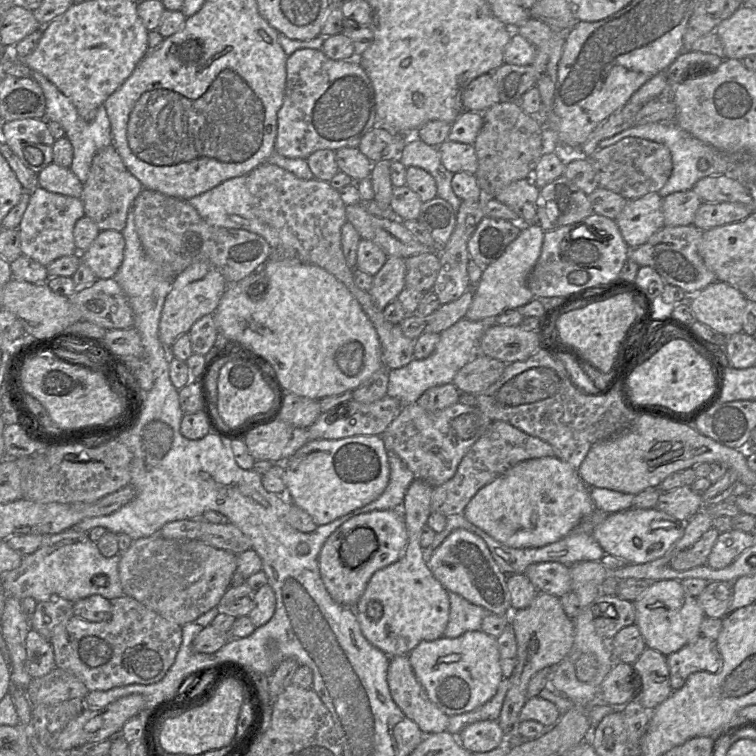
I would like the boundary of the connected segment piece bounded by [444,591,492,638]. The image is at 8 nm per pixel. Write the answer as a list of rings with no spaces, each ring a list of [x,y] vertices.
[[[448,591],[450,615],[444,636],[455,638],[467,631],[481,629],[482,621],[489,612],[480,605],[473,604],[461,595]]]

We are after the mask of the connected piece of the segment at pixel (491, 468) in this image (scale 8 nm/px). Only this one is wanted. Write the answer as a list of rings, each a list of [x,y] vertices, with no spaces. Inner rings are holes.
[[[492,421],[486,432],[464,455],[454,476],[445,483],[433,487],[431,512],[445,516],[462,514],[468,502],[483,486],[519,462],[542,457],[556,457],[556,452],[550,444],[526,434],[505,421]]]

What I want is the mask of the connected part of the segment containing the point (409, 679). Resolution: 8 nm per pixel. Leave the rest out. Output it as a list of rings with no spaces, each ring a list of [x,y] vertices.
[[[408,655],[390,657],[387,682],[394,702],[409,719],[418,725],[424,735],[447,731],[449,716],[428,698],[413,672]]]

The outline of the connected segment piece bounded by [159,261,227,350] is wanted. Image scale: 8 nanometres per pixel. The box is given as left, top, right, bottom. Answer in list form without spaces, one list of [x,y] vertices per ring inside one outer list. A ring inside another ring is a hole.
[[[200,261],[189,265],[173,281],[161,311],[159,340],[169,350],[175,341],[188,333],[192,325],[207,314],[214,314],[225,291],[227,281],[210,263]]]

